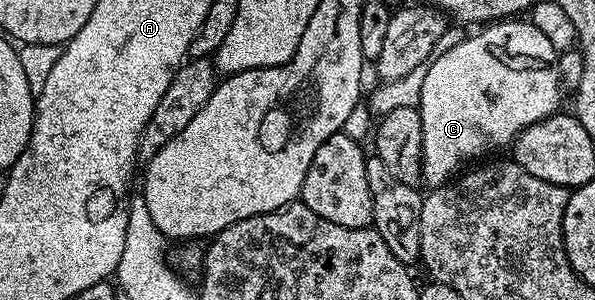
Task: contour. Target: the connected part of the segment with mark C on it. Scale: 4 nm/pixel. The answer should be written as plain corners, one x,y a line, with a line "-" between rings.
500,20
484,25
480,30
483,30
480,34
472,33
449,52
432,57
426,67
417,109
423,129
422,181
428,182
428,187
431,188
447,185
464,167
479,160
474,158
479,158
498,146
510,147
515,137
525,128
544,122
560,109
561,85
556,66
557,51
534,24
529,20

